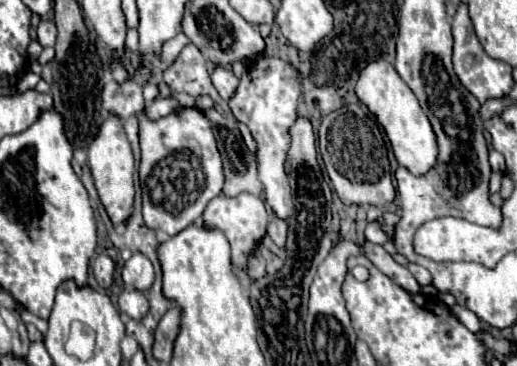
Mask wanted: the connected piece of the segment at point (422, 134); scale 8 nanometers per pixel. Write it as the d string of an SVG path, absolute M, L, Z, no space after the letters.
M385 59L369 61L359 71L355 93L359 101L365 103L367 109L383 125L385 135L391 141L391 147L399 165L407 167L415 175L423 175L437 163L437 139L431 129L431 123L427 115L421 111L421 105L417 103L417 97L413 95L413 91L405 87L405 81L397 75L395 67L389 61Z

